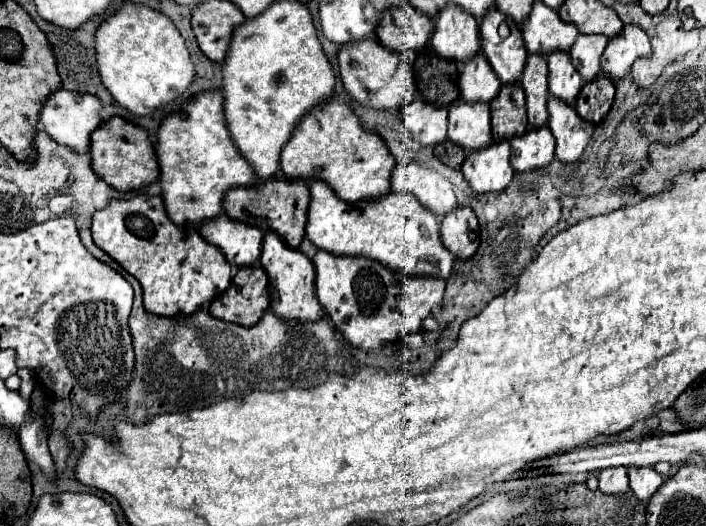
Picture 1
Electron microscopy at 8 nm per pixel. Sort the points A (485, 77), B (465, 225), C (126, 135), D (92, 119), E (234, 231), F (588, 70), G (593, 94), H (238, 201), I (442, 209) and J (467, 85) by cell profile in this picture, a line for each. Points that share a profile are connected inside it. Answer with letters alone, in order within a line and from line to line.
A J
B
C
D
E
F
G
H
I

